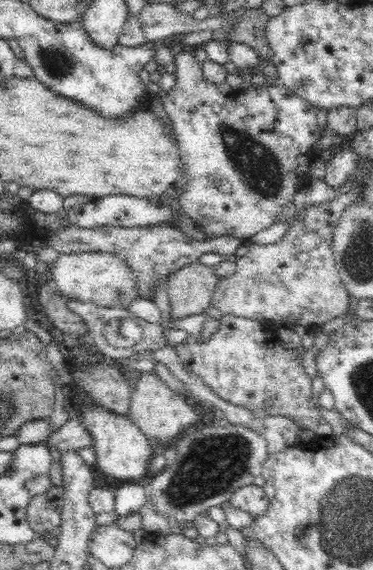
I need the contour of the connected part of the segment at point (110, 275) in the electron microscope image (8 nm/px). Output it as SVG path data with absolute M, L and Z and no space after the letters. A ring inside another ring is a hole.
M109 252L60 253L59 258L49 265L51 283L57 294L67 301L92 303L99 307L128 308L133 300L141 299L137 291L136 274L117 254Z

